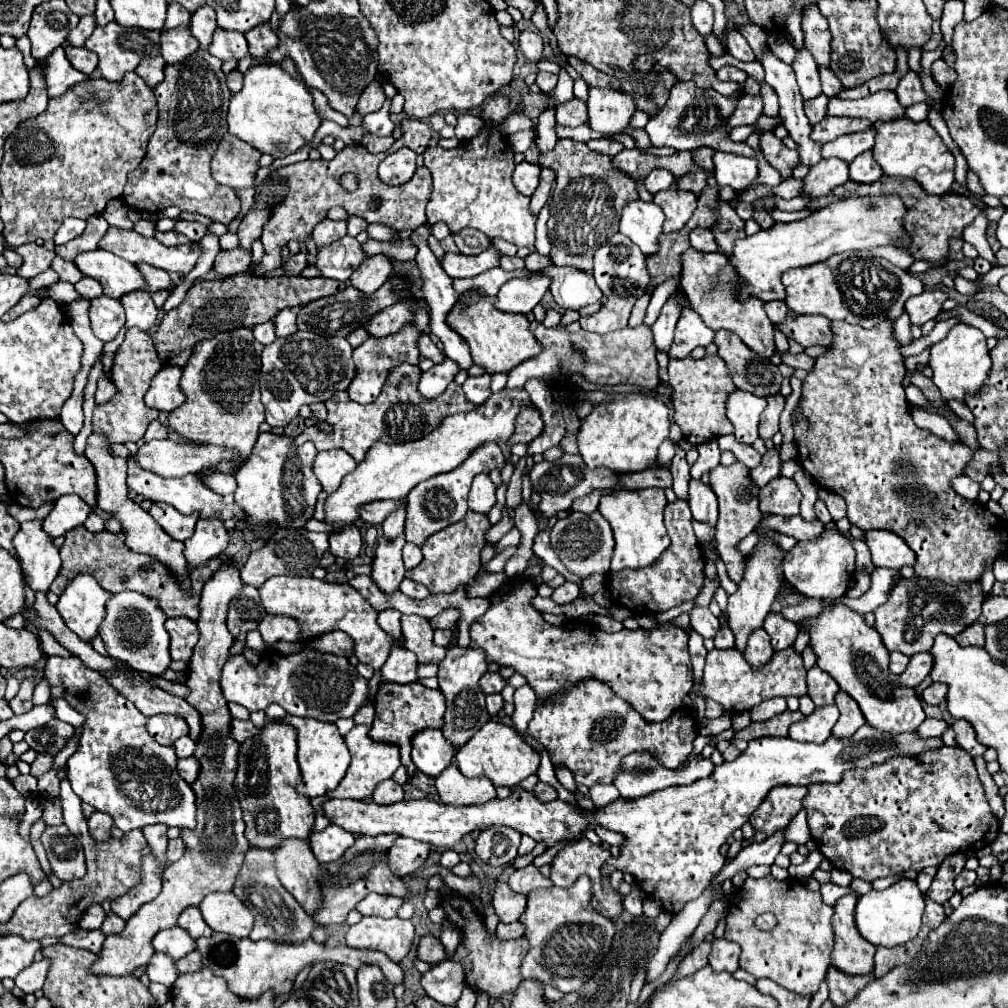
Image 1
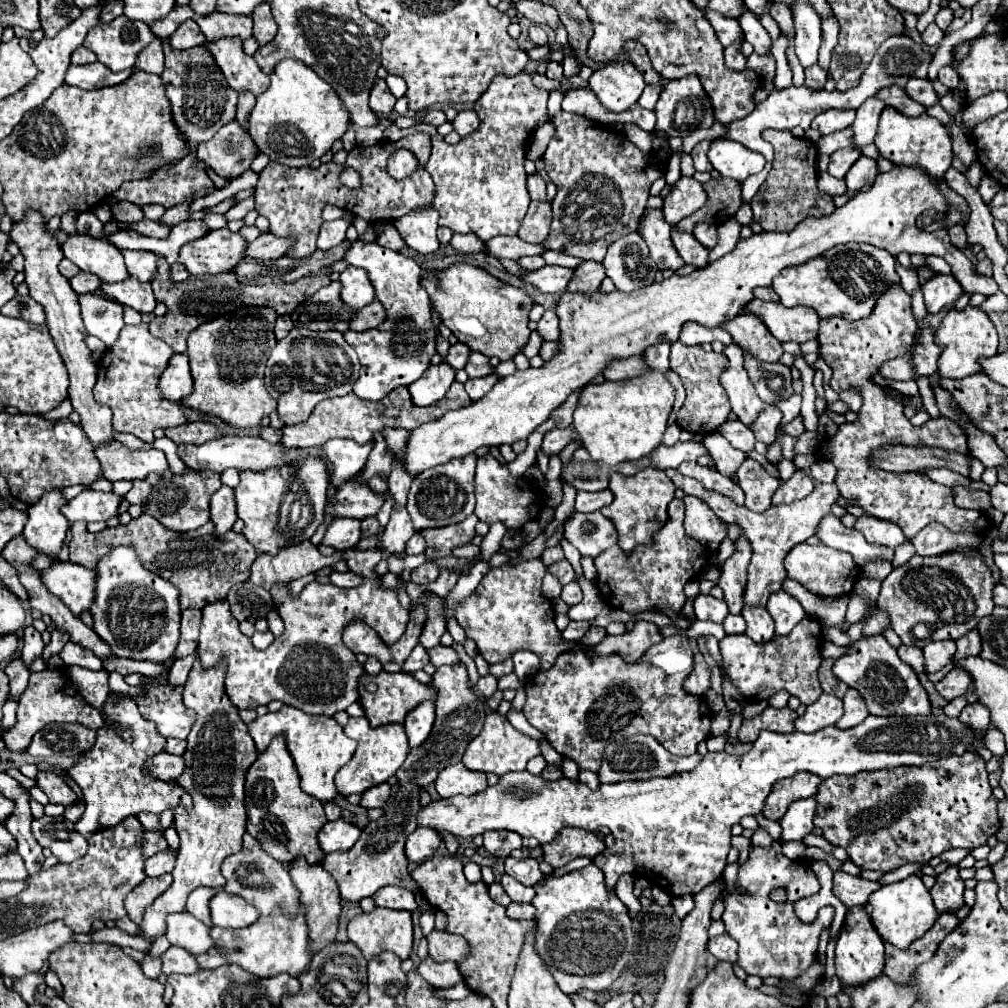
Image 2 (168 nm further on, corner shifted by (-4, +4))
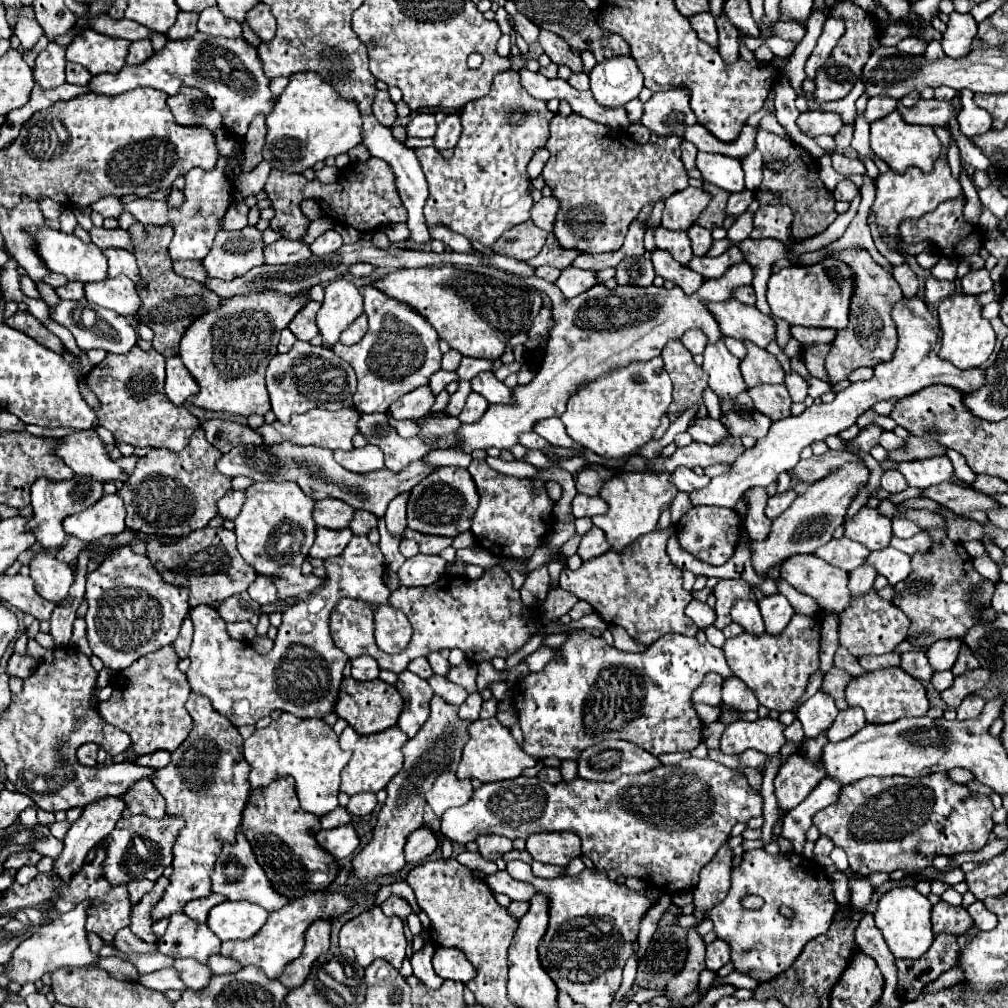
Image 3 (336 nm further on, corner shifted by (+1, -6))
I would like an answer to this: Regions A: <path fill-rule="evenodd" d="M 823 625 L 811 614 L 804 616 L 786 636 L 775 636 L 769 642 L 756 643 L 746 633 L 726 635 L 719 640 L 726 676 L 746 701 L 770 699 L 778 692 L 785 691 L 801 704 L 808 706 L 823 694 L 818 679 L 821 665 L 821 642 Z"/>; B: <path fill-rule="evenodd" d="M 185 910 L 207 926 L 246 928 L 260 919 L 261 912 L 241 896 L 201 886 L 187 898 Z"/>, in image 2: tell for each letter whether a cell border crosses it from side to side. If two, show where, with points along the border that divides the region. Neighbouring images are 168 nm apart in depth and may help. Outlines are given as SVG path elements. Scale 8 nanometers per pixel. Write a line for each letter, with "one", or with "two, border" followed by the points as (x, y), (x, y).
A: one
B: two, border (216, 891), (208, 902), (210, 920), (213, 925)

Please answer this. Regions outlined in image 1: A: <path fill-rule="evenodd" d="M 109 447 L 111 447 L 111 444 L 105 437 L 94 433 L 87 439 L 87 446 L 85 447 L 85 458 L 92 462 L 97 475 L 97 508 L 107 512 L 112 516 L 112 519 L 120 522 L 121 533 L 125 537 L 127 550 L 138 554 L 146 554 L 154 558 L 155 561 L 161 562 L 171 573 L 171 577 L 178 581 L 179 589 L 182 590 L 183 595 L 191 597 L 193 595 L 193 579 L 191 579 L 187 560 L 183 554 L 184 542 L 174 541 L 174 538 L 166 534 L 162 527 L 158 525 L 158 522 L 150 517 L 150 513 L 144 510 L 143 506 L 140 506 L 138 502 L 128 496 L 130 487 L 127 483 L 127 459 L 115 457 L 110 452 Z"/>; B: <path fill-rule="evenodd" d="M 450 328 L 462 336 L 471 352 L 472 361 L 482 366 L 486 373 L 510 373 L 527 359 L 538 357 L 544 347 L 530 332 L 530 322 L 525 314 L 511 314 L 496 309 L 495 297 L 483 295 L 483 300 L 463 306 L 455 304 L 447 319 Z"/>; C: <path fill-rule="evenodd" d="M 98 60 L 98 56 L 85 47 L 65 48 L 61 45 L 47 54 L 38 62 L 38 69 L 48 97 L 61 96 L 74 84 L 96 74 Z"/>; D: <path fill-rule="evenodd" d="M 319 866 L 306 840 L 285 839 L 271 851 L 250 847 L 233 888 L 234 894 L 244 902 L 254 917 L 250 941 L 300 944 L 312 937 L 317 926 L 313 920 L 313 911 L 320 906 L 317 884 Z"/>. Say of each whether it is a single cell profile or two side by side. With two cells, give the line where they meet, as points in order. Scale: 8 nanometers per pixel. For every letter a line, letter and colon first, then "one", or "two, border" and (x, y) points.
A: one
B: one
C: two, border (66, 48), (64, 50), (65, 57), (76, 68), (89, 76)
D: two, border (271, 851), (274, 873), (277, 879), (312, 917)

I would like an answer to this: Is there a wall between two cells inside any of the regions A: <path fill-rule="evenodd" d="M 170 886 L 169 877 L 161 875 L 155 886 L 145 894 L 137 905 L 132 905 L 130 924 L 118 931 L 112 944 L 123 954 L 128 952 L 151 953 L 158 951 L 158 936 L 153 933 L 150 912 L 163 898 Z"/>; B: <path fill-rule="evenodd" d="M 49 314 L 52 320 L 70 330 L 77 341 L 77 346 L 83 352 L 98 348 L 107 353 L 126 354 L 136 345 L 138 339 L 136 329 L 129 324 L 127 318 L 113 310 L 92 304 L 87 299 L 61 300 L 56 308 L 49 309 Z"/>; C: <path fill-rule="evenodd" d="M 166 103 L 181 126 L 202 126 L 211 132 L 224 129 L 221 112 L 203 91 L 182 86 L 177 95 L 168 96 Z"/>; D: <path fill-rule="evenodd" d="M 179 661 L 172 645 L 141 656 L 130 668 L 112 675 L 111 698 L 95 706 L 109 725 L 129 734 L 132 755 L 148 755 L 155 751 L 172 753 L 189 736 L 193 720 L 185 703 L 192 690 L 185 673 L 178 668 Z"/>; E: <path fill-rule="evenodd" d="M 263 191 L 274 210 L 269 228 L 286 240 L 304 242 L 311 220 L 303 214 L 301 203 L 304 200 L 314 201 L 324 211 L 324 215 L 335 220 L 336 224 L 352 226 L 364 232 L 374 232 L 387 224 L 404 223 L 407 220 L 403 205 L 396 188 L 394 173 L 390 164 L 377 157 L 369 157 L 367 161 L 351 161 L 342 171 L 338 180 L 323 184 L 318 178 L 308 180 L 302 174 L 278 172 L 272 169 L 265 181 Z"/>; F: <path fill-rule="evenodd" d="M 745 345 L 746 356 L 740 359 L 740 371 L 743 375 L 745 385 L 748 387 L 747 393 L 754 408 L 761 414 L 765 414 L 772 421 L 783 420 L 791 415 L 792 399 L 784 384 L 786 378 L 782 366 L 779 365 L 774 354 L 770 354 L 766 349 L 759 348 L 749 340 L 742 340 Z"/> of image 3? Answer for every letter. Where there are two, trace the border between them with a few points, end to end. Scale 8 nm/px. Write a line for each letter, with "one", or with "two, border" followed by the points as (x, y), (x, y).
A: two, border (127, 927), (145, 941), (157, 943)
B: one
C: one
D: one
E: one
F: two, border (783, 383), (761, 383), (748, 388)

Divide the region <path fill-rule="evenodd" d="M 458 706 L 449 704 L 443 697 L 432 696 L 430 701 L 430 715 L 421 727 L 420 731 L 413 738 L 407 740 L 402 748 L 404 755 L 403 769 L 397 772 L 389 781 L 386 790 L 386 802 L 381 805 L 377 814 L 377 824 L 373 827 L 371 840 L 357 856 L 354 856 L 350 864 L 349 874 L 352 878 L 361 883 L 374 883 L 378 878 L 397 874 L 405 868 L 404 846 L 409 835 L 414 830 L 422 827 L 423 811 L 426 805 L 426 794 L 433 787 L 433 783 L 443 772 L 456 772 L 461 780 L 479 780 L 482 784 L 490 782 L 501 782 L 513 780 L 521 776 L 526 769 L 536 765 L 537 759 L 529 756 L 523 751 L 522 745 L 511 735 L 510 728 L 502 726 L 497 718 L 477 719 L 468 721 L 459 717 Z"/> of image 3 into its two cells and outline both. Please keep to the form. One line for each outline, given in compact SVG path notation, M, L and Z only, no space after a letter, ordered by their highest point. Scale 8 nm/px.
M432 696L430 715L413 738L407 740L402 748L403 769L389 781L386 802L377 814L377 824L373 827L371 840L350 864L349 874L361 883L374 883L378 878L397 874L405 868L404 846L409 835L422 827L426 794L443 772L456 772L463 747L469 741L468 721L459 717L458 706L449 704L443 697Z
M497 718L477 719L469 725L469 741L465 743L456 776L461 780L479 780L482 784L513 780L526 769L535 766L537 759L523 751L522 745L502 726Z

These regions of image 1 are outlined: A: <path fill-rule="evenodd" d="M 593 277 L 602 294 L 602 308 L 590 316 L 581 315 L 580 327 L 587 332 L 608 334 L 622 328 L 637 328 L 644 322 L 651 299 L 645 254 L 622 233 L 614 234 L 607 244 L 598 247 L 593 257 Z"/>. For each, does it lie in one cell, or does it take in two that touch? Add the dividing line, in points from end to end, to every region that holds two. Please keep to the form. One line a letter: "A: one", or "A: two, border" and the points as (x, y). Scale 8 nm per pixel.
A: two, border (648, 291), (631, 308), (627, 318), (628, 326)

